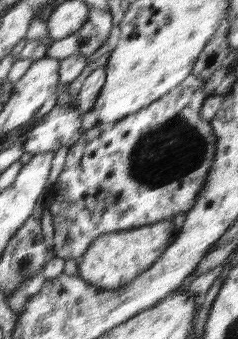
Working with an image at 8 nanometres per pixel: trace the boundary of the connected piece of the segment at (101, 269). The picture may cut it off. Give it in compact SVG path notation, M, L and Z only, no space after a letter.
M172 219L99 237L80 264L80 277L106 290L116 290L140 277L158 262L158 257L176 240L179 226Z

